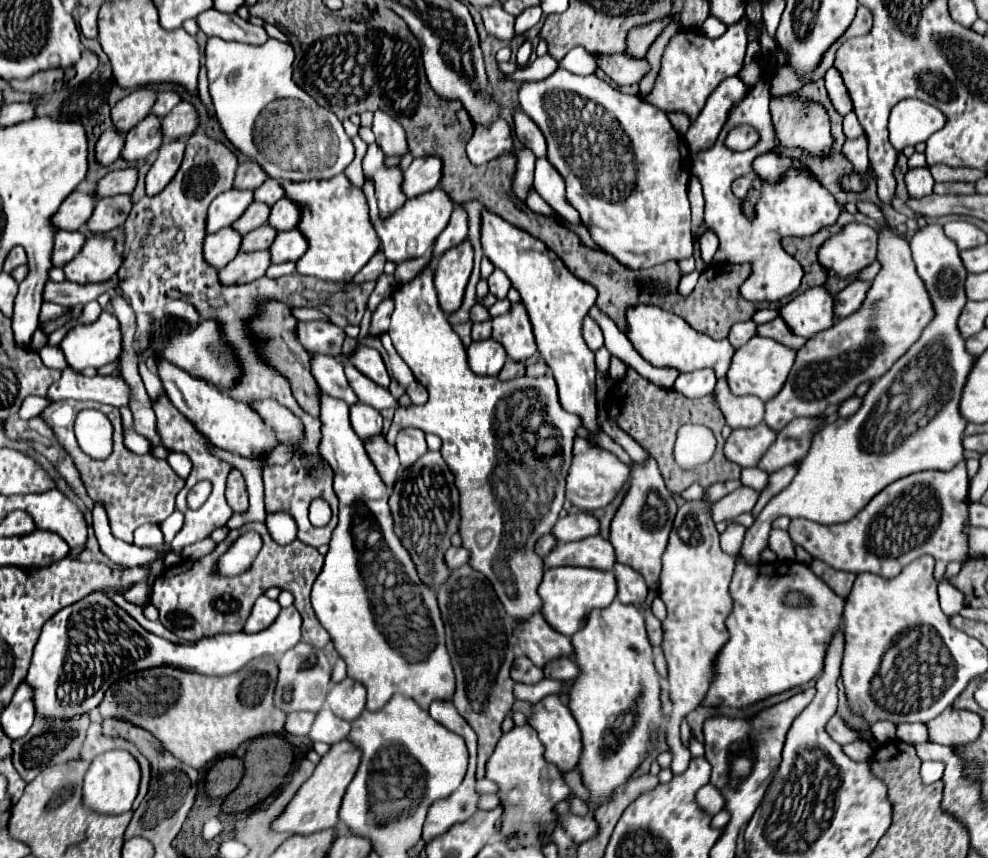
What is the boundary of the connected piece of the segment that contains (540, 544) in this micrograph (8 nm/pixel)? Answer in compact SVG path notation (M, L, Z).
M545 534L545 536L541 536L539 540L537 540L537 544L535 544L535 552L537 552L537 556L545 556L545 554L549 554L551 552L551 548L555 546L555 540L553 540L553 536L551 534Z

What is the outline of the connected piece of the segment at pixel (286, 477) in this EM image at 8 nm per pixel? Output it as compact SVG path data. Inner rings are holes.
M289 462L283 468L281 466L265 468L263 470L263 484L265 484L265 510L267 512L289 512L295 518L297 526L299 526L297 536L299 536L301 542L305 542L305 544L309 544L313 548L319 548L321 544L329 544L331 532L337 526L337 496L335 496L333 486L331 486L333 484L333 474L331 472L327 472L323 478L313 480L313 476L301 476L301 474L293 472L293 462ZM315 498L327 500L331 510L333 510L331 522L327 526L323 526L323 528L315 528L307 518L307 508L309 508L311 500L315 500Z

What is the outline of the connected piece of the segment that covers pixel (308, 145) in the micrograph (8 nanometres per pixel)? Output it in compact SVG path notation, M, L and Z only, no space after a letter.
M209 38L205 46L205 68L209 78L209 94L215 106L215 116L229 142L239 152L255 160L269 178L293 180L293 182L313 178L329 180L347 168L347 164L355 156L355 148L351 138L345 134L341 120L327 108L321 108L305 90L301 90L293 82L291 64L293 64L291 44L275 38L269 38L265 44L259 46Z

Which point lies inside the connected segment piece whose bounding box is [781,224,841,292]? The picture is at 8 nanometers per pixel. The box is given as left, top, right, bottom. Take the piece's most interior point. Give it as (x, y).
(804, 250)

